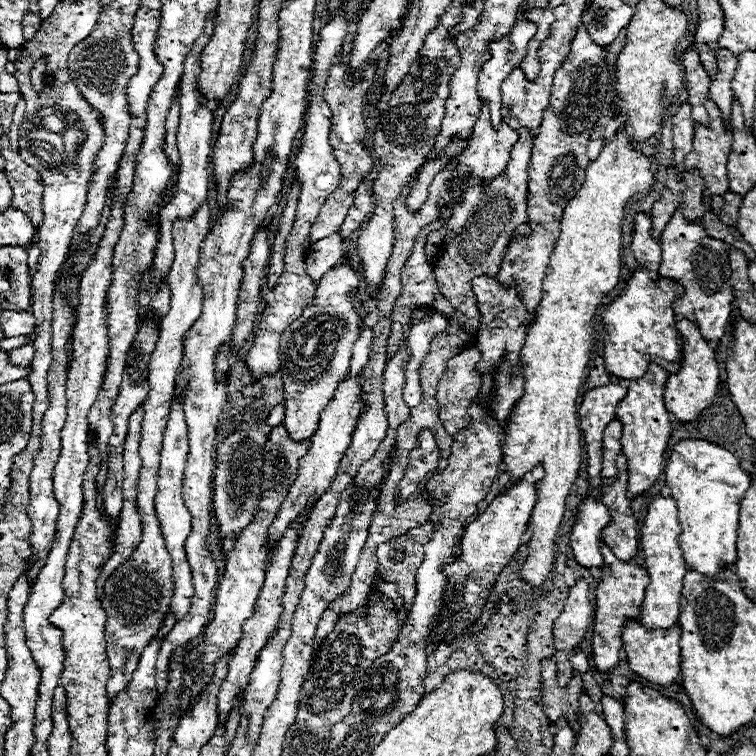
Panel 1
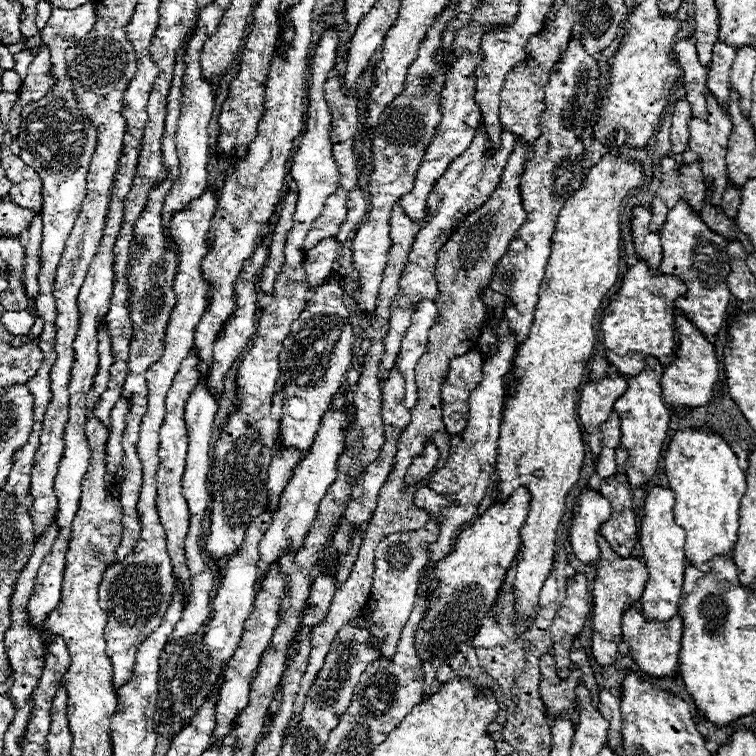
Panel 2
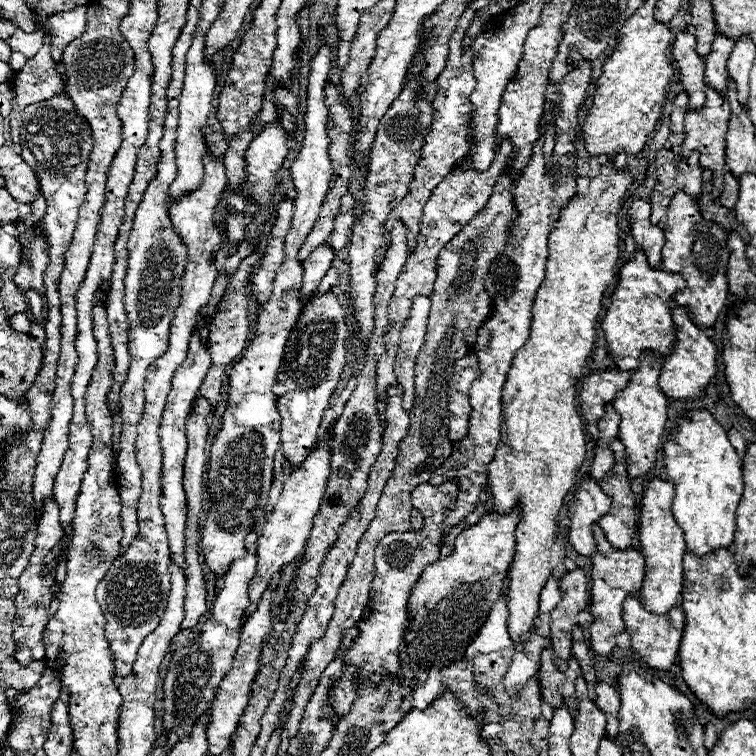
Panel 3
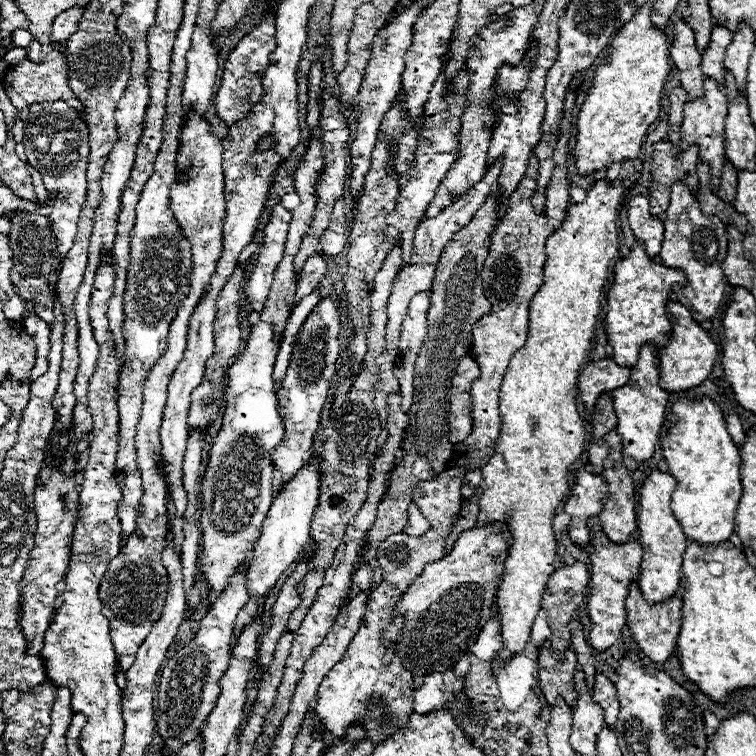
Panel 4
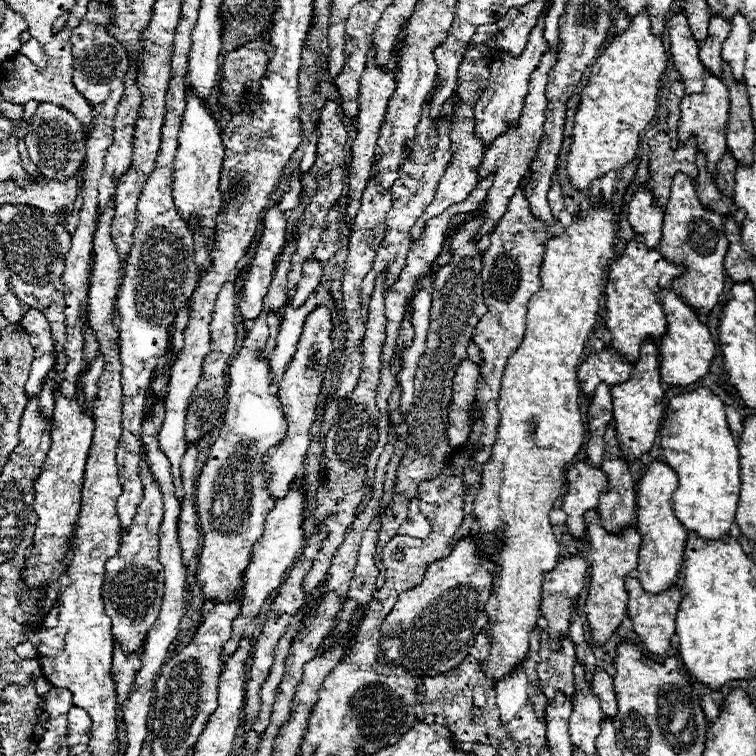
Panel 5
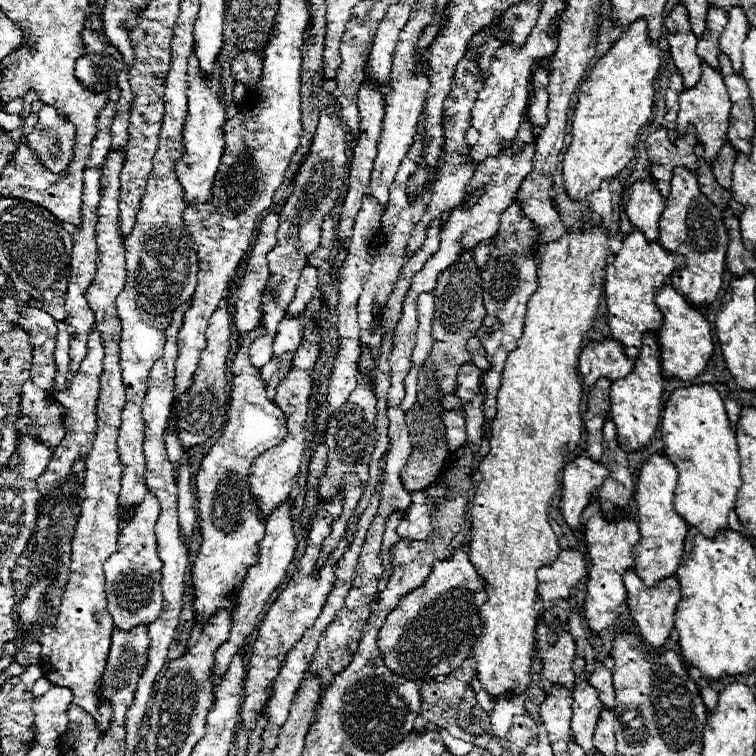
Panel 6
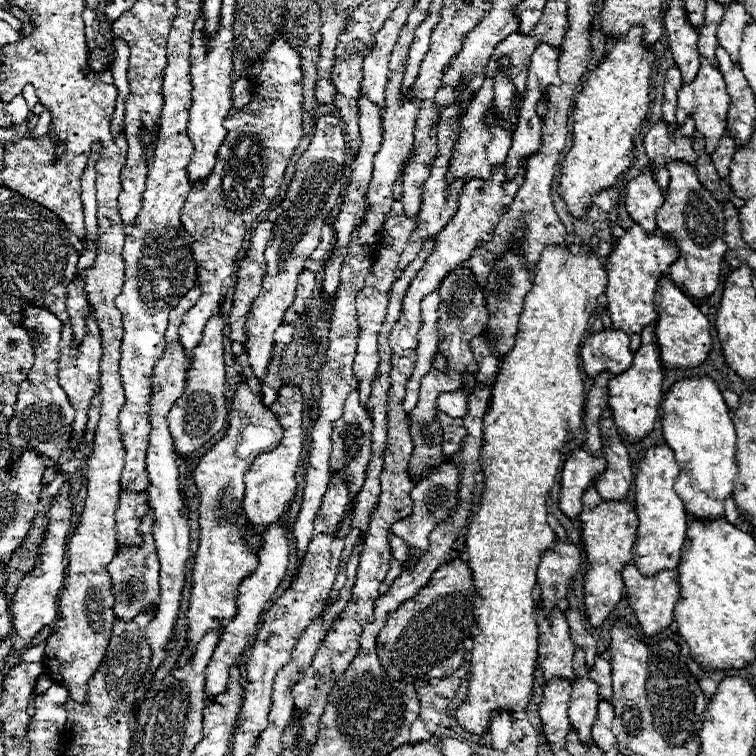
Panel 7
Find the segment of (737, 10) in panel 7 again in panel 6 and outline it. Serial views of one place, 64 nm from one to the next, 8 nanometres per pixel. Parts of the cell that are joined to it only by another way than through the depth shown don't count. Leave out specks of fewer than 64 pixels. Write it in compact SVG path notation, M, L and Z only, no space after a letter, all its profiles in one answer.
M732 8L728 12L726 30L722 32L722 38L720 38L720 50L730 58L732 68L736 72L742 70L742 44L748 36L748 30L750 30L750 24L744 12L740 8Z

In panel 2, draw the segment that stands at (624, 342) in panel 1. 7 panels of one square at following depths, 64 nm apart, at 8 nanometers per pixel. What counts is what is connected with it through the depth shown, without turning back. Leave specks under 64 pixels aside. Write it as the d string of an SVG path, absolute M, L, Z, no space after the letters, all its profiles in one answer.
M644 260L628 268L620 292L602 314L604 348L608 362L622 376L638 376L644 370L644 356L654 356L662 366L668 366L678 350L674 326L674 300L686 292L686 284L678 276L650 274Z

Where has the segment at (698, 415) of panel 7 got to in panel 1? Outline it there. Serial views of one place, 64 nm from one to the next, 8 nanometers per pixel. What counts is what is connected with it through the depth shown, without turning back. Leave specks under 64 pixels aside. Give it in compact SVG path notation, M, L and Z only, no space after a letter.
M682 440L668 456L664 480L670 488L670 496L678 504L678 520L682 526L678 544L688 568L702 576L718 576L724 568L734 566L738 558L736 538L740 500L750 488L750 476L738 466L738 458L706 440Z

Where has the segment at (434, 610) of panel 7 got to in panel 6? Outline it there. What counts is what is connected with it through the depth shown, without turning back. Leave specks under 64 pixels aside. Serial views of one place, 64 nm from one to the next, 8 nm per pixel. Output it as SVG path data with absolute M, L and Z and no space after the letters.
M464 546L456 548L450 558L434 562L426 582L406 594L386 616L378 636L384 664L392 672L408 676L408 680L432 680L452 674L470 656L474 640L482 630L482 620L476 612L486 600L486 580L472 566Z

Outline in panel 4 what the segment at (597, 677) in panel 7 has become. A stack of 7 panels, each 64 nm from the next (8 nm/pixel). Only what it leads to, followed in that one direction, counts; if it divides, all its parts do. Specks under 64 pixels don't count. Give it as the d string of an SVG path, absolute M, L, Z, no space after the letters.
M596 674L596 682L594 682L592 696L594 696L594 700L598 700L598 704L604 710L606 726L608 728L614 728L616 726L616 720L618 720L618 712L620 712L620 702L618 702L614 684L606 676Z

